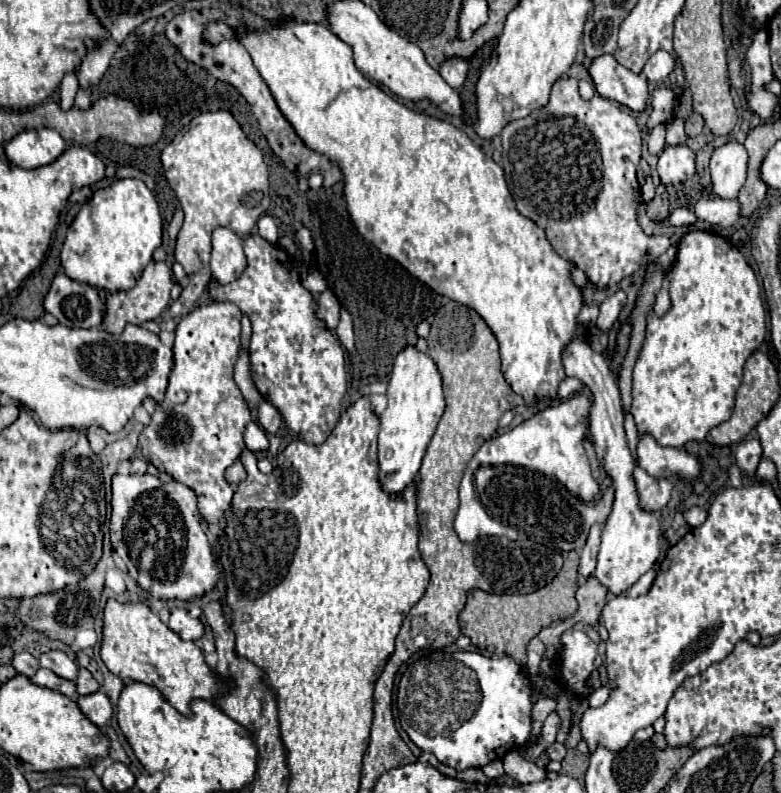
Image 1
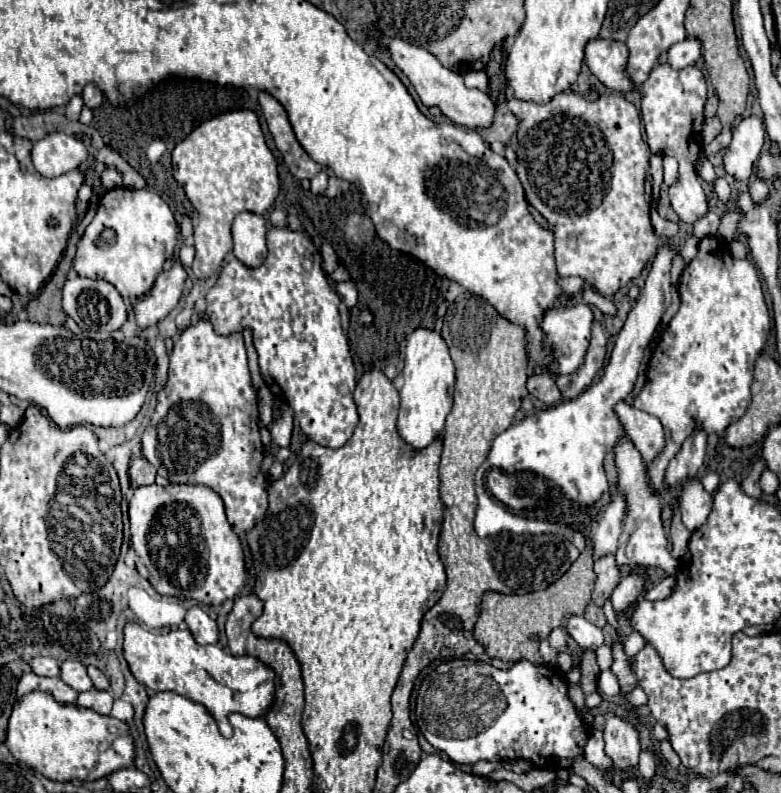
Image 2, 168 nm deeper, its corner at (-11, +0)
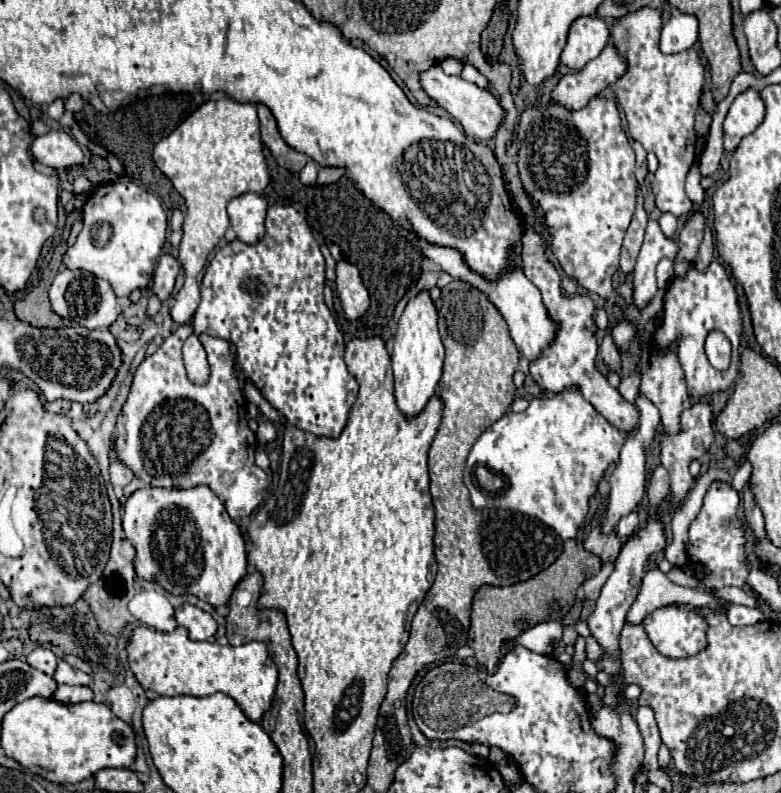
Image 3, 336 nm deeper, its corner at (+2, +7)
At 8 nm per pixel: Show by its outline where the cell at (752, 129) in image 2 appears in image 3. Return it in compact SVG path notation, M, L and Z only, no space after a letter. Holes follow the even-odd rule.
M749 87L747 91L739 93L729 107L729 113L723 123L723 141L725 151L733 151L739 141L753 133L765 117L765 103L759 89Z

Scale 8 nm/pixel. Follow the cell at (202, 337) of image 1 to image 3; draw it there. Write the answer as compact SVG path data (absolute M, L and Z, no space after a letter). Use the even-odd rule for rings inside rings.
M189 323L177 327L161 347L145 357L145 361L135 369L133 383L127 395L127 401L121 407L117 417L117 439L115 439L115 455L121 463L125 463L135 477L143 479L151 487L163 489L191 489L195 485L207 485L225 505L231 519L239 521L249 517L257 505L263 501L263 493L269 485L267 473L255 465L255 433L247 425L245 415L245 397L233 377L233 359L229 355L229 343L219 337L211 337L201 333L201 343L205 345L207 359L211 365L211 377L205 385L193 385L187 379L181 347L183 341L193 333Z

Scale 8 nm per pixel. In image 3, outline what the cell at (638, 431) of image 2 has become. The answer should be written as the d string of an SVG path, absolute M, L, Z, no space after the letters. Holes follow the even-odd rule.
M533 225L523 227L521 243L523 243L523 251L521 251L523 273L541 291L543 305L545 305L551 321L557 327L553 341L543 349L543 353L537 359L533 359L529 363L531 377L535 379L537 385L541 385L547 391L555 391L555 393L565 391L569 387L577 387L581 391L581 395L617 429L621 429L621 431L633 429L639 421L639 413L637 413L635 405L627 403L621 397L621 393L617 389L613 389L609 385L609 381L595 369L595 355L597 355L595 331L597 331L597 327L593 321L593 313L595 313L593 301L587 295L565 295L561 291L559 273L547 259L543 237L541 237L541 233L535 231Z

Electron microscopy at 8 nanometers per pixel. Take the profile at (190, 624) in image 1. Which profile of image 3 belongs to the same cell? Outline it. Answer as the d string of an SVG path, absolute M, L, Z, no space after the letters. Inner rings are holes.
M189 603L175 609L175 619L181 627L189 629L189 637L193 641L207 641L217 631L215 619L207 611Z

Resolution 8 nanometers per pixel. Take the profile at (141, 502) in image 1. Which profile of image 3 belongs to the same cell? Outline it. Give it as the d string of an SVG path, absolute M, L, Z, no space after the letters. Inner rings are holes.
M207 485L171 491L145 487L135 491L123 505L123 529L137 549L137 575L159 583L171 595L197 595L213 607L227 605L233 589L247 575L241 529Z

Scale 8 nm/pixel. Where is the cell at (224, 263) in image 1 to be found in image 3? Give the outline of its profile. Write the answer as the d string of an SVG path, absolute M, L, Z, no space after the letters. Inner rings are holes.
M243 193L227 205L231 227L237 239L245 243L257 243L265 235L267 199L259 193Z

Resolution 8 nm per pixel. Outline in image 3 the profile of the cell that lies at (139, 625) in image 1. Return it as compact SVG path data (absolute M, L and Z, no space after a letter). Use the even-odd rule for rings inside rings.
M137 627L129 647L129 665L143 689L155 691L163 697L193 695L209 697L217 691L231 695L245 717L259 723L263 713L271 707L277 687L277 665L267 653L265 643L245 643L239 647L219 645L215 641L191 641L185 627L177 627L173 633L161 633L149 627Z

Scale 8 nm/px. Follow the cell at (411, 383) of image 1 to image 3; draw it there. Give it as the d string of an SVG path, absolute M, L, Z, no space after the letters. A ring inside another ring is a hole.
M429 291L417 293L407 303L395 331L395 347L391 359L393 359L393 373L395 373L397 405L407 417L415 417L435 395L437 383L441 379L441 367L443 367L443 343L437 331L437 309L431 301Z

